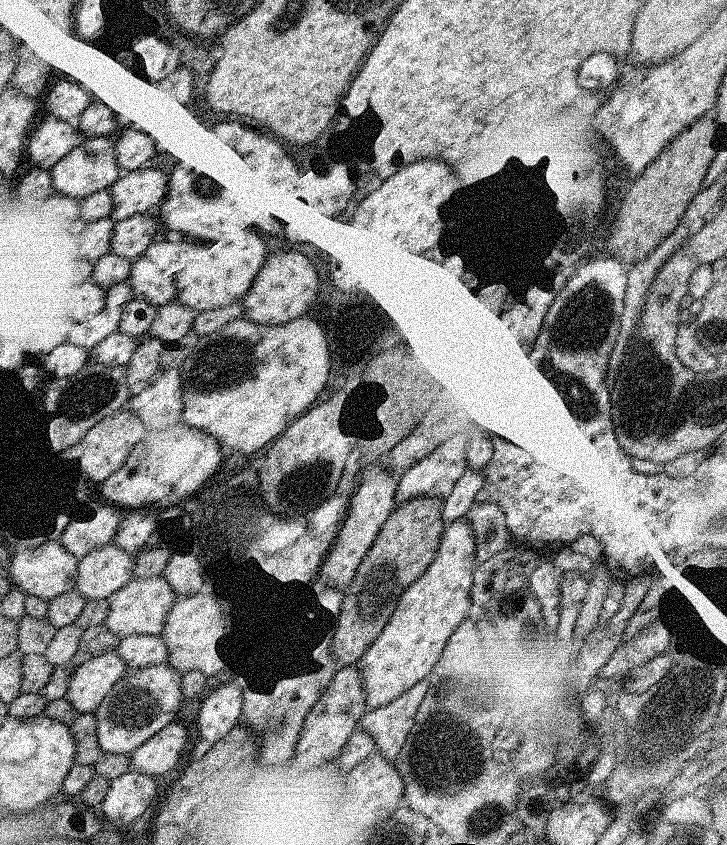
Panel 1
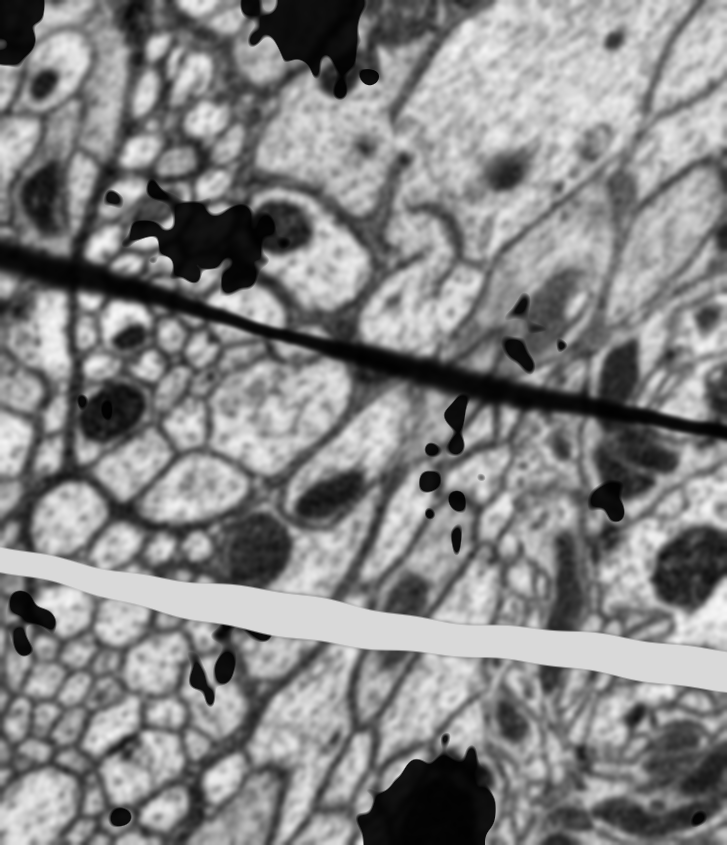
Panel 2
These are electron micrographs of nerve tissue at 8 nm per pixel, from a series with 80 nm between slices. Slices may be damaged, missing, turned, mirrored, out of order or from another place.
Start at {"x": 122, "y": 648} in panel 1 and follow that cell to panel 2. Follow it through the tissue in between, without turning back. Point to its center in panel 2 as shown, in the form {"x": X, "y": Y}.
{"x": 167, "y": 713}

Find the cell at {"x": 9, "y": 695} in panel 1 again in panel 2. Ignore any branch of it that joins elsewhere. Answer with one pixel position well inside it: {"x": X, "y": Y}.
{"x": 16, "y": 725}

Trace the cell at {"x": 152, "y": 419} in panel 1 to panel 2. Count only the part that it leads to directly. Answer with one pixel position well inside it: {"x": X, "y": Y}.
{"x": 188, "y": 426}

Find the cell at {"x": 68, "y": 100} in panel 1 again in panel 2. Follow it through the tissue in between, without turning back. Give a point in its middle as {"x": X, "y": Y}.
{"x": 141, "y": 153}

